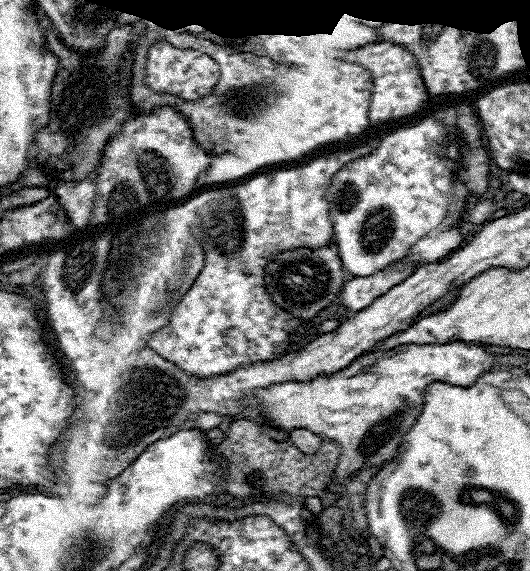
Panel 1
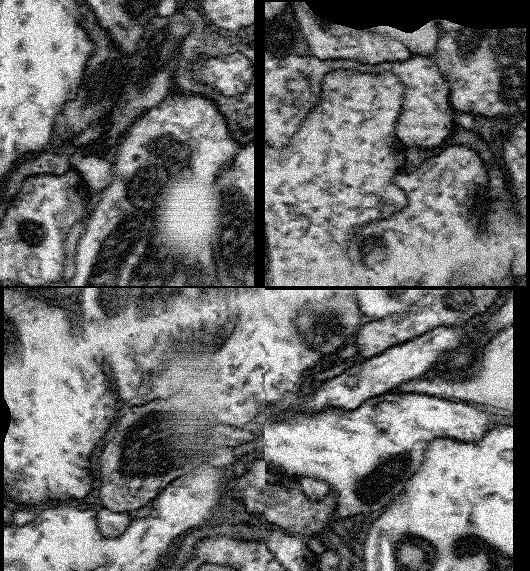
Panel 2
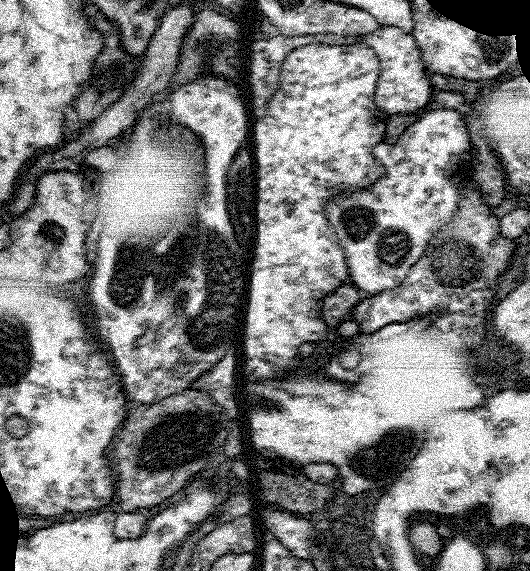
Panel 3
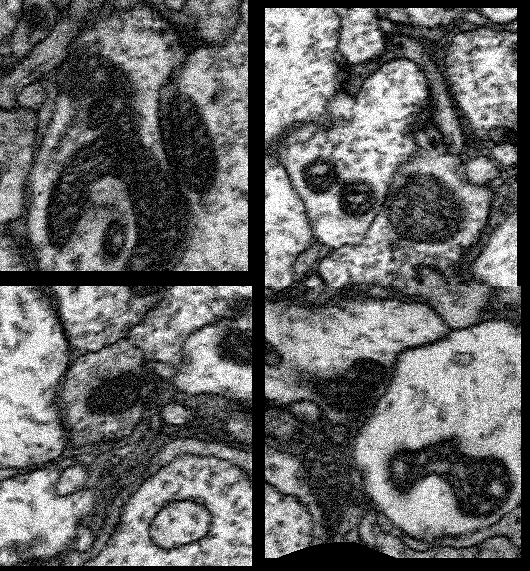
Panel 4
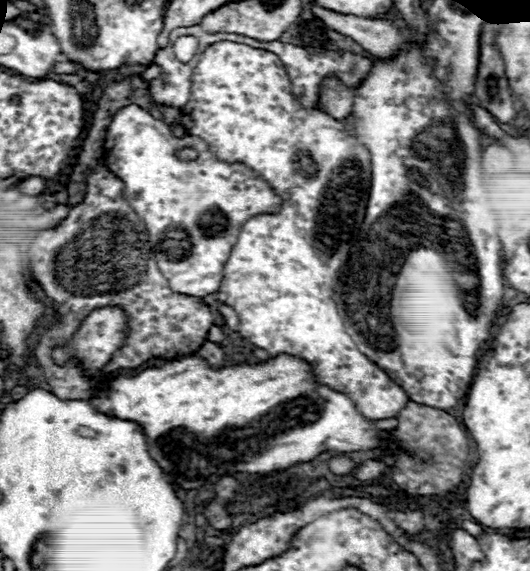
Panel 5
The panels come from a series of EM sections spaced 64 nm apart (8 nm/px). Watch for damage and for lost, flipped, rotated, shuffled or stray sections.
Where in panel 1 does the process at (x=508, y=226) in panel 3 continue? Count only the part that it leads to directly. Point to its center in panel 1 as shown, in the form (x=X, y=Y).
(x=484, y=210)

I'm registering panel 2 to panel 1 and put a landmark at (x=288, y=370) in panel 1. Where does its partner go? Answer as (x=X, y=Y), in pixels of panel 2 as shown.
(x=298, y=412)

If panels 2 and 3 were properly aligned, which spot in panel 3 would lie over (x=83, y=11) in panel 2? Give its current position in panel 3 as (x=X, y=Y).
(x=88, y=10)

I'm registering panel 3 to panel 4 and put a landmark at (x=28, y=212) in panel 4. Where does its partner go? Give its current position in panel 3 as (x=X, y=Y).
(x=90, y=271)

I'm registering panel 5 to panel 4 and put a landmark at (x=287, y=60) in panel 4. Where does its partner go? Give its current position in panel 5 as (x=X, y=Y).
(x=242, y=110)

